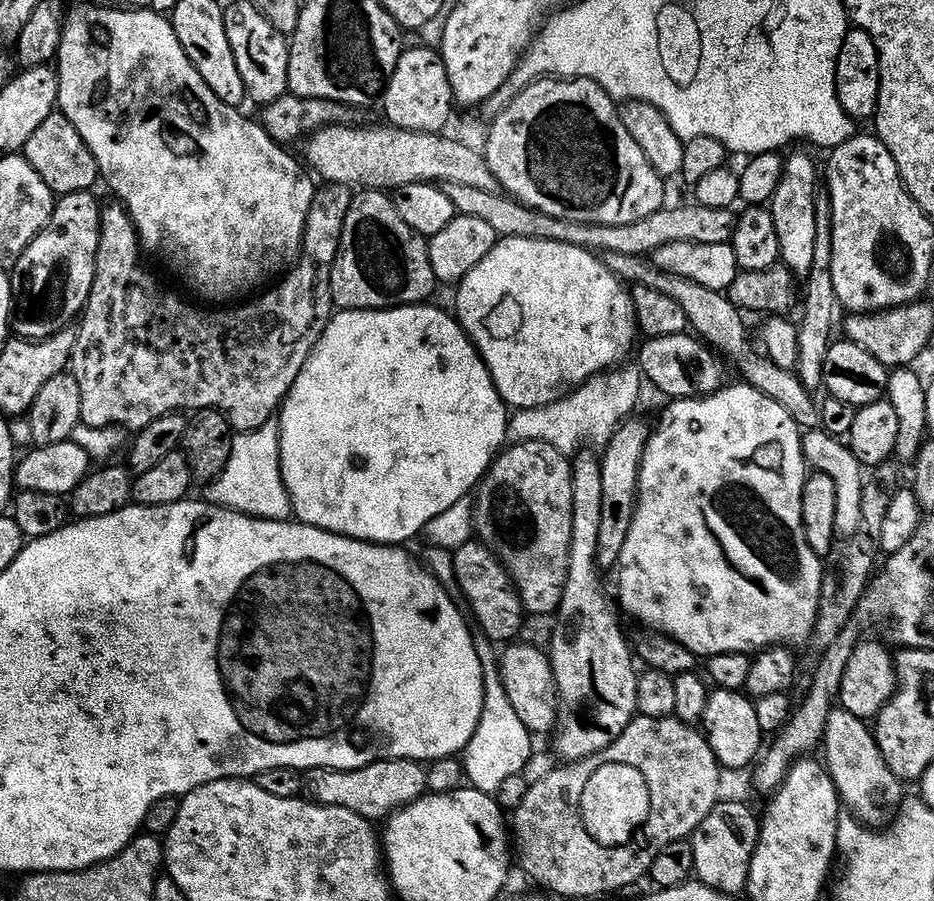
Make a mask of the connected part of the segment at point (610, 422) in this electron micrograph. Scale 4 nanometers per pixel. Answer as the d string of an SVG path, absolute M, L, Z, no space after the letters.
M603 372L592 376L591 379L579 385L571 394L565 395L544 407L524 408L515 411L508 423L509 439L517 443L522 441L544 441L567 456L575 455L579 450L582 450L578 448L584 446L597 448L597 451L602 452L607 448L620 424L633 413L631 411L636 406L636 402L630 393L620 393L620 382L612 374L610 372Z

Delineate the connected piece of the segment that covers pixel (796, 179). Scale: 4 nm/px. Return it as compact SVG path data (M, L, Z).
M804 154L794 155L785 163L783 174L773 189L768 206L781 261L792 272L797 271L796 268L809 269L812 265L817 234L815 178L816 170L811 158Z

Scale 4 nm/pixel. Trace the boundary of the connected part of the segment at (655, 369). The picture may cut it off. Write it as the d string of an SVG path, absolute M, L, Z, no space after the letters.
M695 335L653 336L639 345L639 352L640 368L644 371L645 378L658 391L665 392L668 398L706 396L719 392L725 383L724 368L718 358L720 356Z

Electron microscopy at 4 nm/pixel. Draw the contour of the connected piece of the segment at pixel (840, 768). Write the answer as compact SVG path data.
M838 706L830 711L822 741L823 750L826 754L825 767L835 782L841 803L847 809L849 807L857 819L876 822L883 818L885 806L892 806L899 800L903 783L893 774L892 768L881 754L869 725L848 709Z

